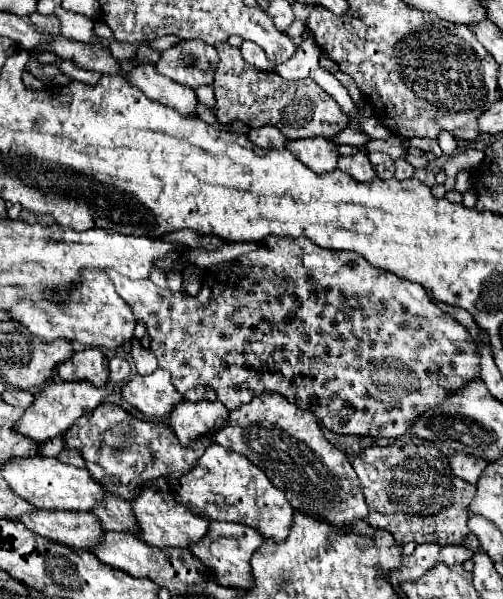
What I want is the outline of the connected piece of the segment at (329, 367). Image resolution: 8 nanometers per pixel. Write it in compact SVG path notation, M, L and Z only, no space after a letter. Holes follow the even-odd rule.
M268 236L262 242L264 248L232 262L232 266L238 266L238 274L246 272L242 288L190 298L160 290L150 282L120 284L120 296L128 302L136 320L146 324L152 338L150 352L158 358L160 368L172 374L172 384L186 400L218 400L232 410L248 402L250 396L268 390L310 410L336 434L398 436L410 428L414 414L418 416L420 410L444 400L446 392L458 390L480 372L474 342L468 338L466 328L434 306L424 286L378 270L360 254L326 250L314 246L308 238ZM360 354L358 370L362 370L366 386L354 386L350 374L342 374L342 366L356 366L356 356Z

